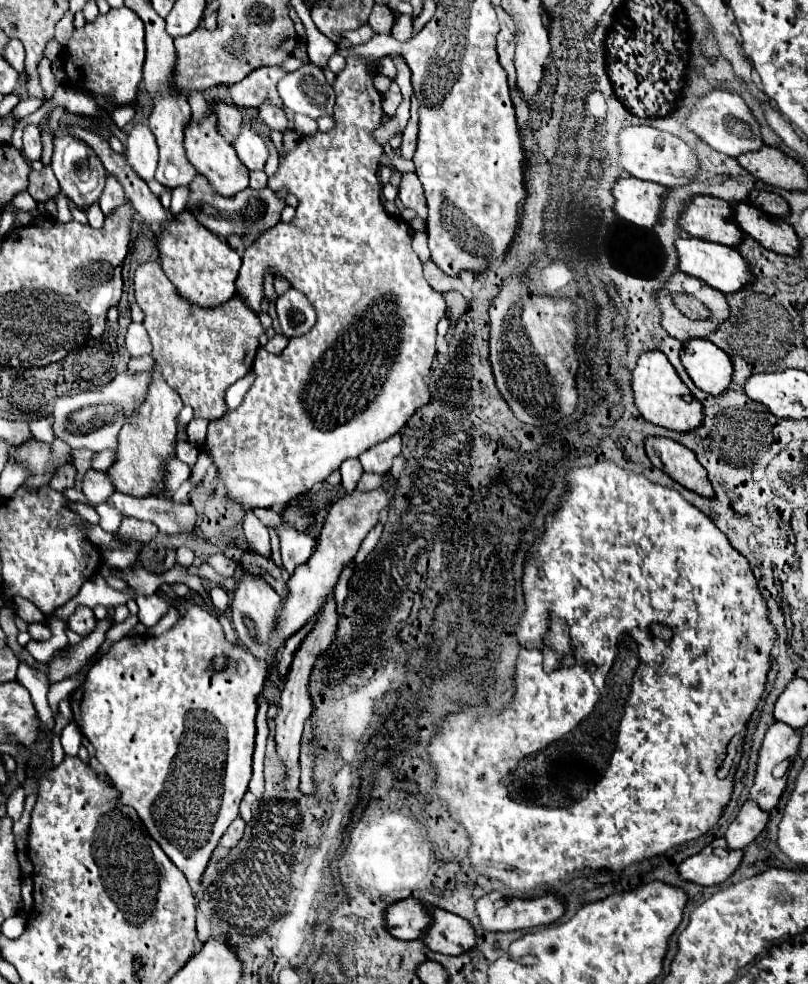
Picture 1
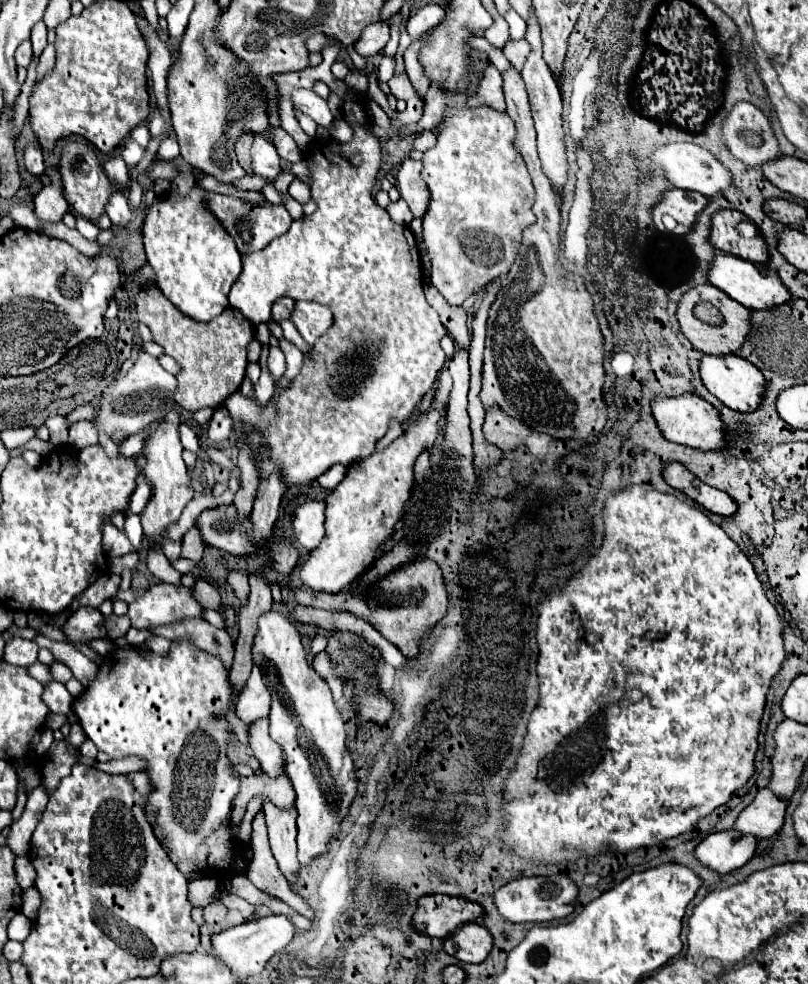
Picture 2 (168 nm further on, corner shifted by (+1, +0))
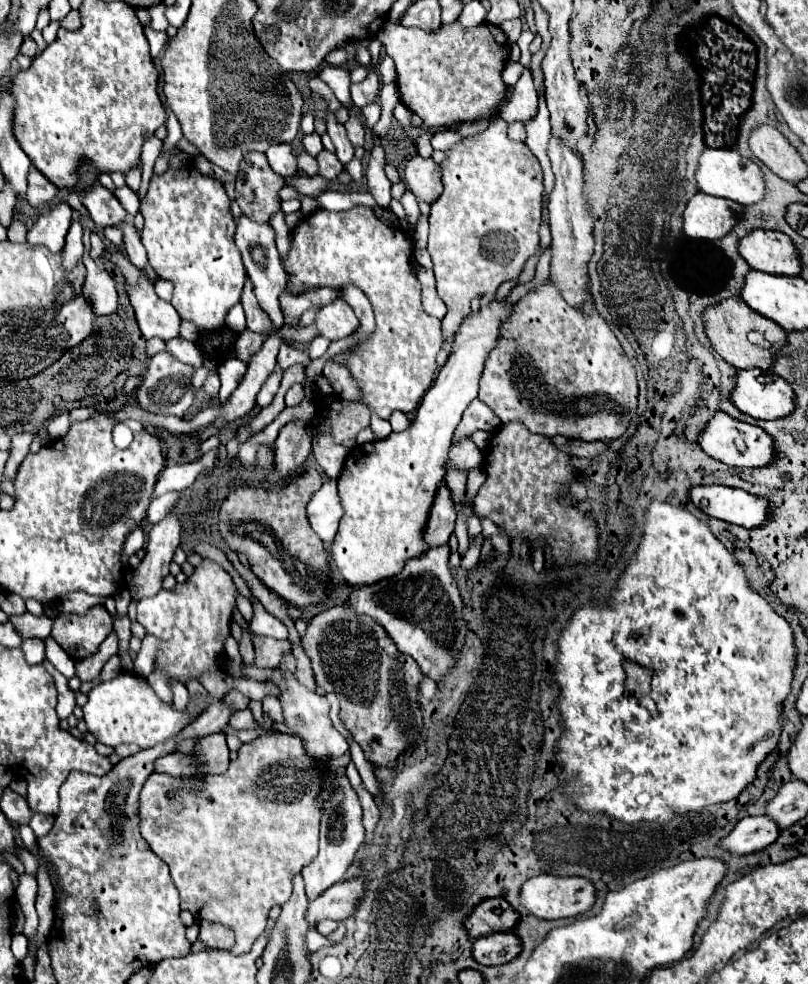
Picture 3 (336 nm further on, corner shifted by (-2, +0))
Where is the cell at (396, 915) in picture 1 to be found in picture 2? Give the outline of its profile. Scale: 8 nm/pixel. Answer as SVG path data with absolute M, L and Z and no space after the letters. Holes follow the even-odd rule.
M426 895L418 901L414 927L428 937L446 939L448 935L458 931L462 925L472 923L480 919L482 915L484 915L482 907L464 897Z

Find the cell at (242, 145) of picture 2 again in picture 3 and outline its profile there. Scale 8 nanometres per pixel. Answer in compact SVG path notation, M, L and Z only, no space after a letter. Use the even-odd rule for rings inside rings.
M251 151L241 159L235 195L241 211L253 221L269 221L271 213L279 209L279 189L285 179L271 171L265 153Z

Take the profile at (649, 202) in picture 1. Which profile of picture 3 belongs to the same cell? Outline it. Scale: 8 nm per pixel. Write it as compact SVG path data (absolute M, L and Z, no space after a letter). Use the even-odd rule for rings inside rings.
M697 193L683 211L683 233L691 239L721 239L743 215L743 207L731 199Z

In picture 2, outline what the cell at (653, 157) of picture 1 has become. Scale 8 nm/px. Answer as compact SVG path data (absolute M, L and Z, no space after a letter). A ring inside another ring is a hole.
M694 143L662 145L654 151L654 161L664 169L668 181L678 189L696 191L696 193L712 197L732 185L732 173L724 167L724 163L716 155L712 155L708 149L698 147Z

